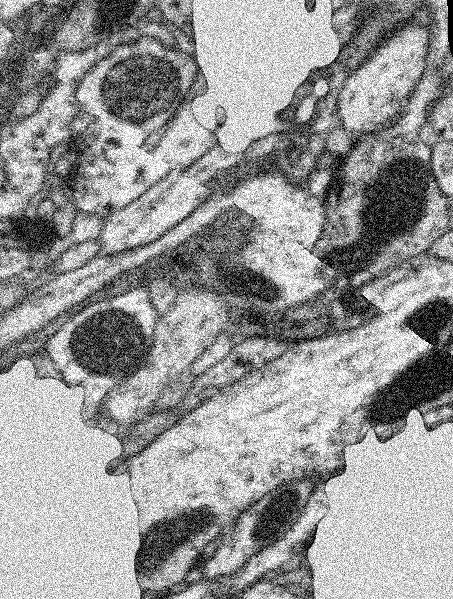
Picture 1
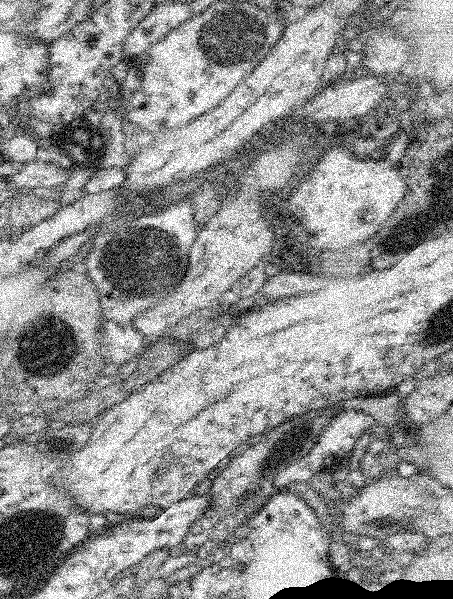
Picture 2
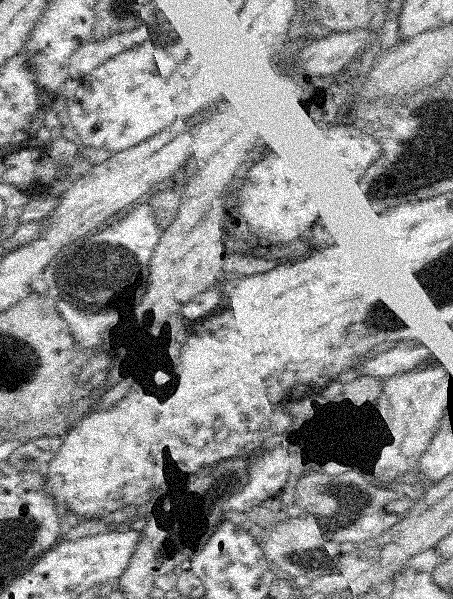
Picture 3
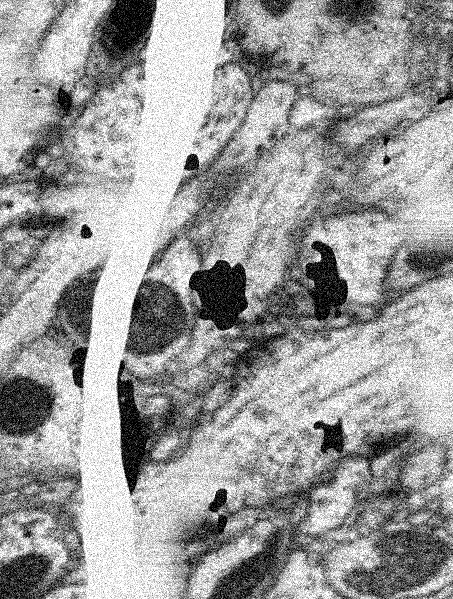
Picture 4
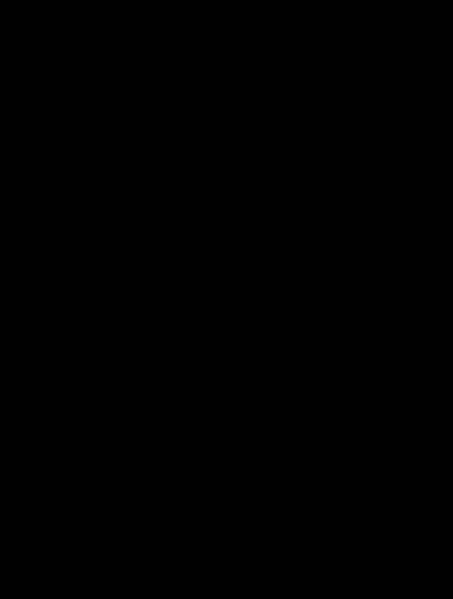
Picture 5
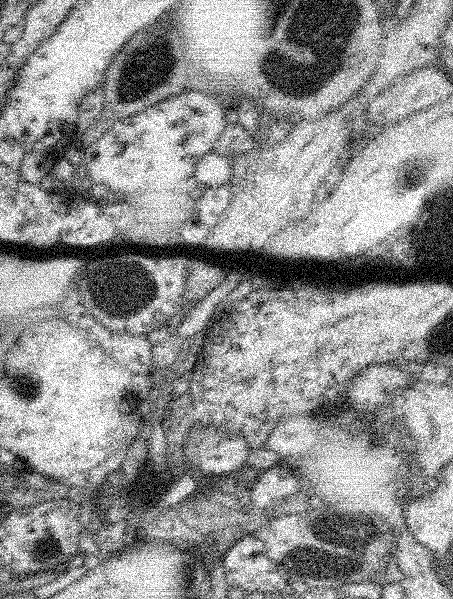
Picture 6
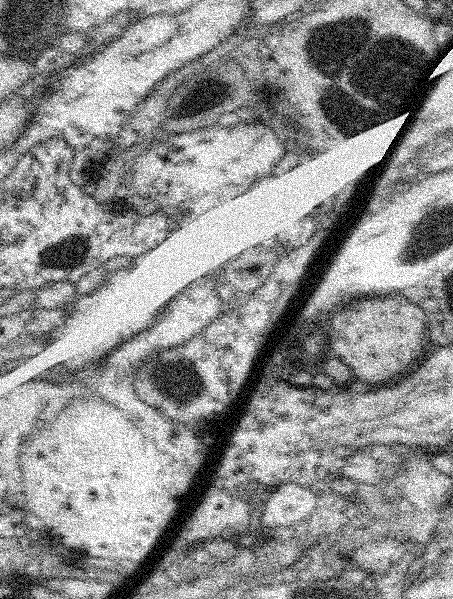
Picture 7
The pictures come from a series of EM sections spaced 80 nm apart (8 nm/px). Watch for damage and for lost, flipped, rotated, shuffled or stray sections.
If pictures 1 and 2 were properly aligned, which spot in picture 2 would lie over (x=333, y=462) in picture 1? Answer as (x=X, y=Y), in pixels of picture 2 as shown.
(x=366, y=386)

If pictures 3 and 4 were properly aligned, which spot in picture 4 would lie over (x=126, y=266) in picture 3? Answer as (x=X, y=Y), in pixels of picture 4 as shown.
(x=168, y=304)

